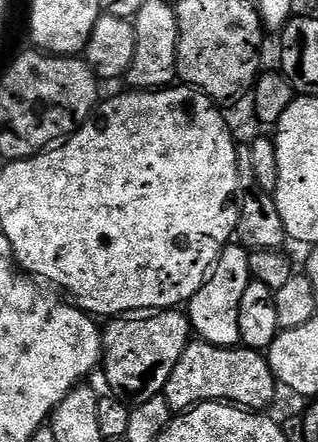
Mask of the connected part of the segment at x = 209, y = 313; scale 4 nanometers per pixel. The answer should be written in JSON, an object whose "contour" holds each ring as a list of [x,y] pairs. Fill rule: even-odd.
{"contour":[[[240,243],[226,245],[217,256],[217,261],[209,271],[209,276],[199,287],[199,291],[187,302],[187,316],[192,332],[200,340],[220,349],[231,349],[241,345],[239,335],[239,303],[243,300],[250,281],[253,280],[250,250]]]}

